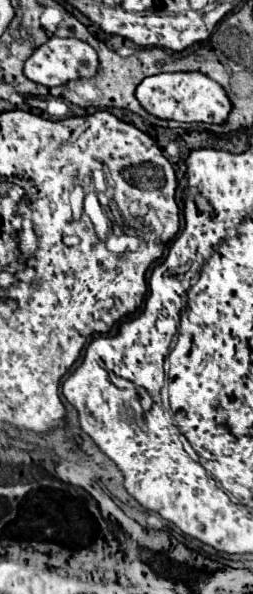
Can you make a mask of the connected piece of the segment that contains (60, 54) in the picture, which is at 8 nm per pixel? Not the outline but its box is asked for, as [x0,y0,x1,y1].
[25,36,99,86]

